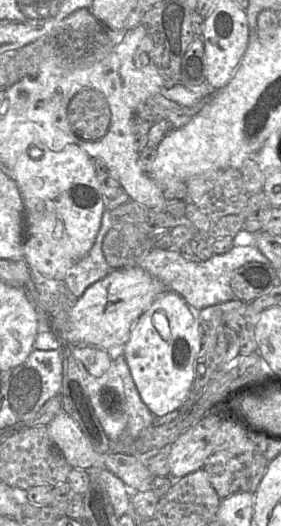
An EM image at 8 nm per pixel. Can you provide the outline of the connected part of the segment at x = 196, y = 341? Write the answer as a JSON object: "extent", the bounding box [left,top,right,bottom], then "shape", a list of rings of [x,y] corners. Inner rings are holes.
{"extent":[123,290,201,418],"shape":[[[164,290],[136,320],[123,356],[142,401],[154,418],[178,411],[185,403],[194,378],[194,363],[201,349],[198,312],[178,293]]]}

